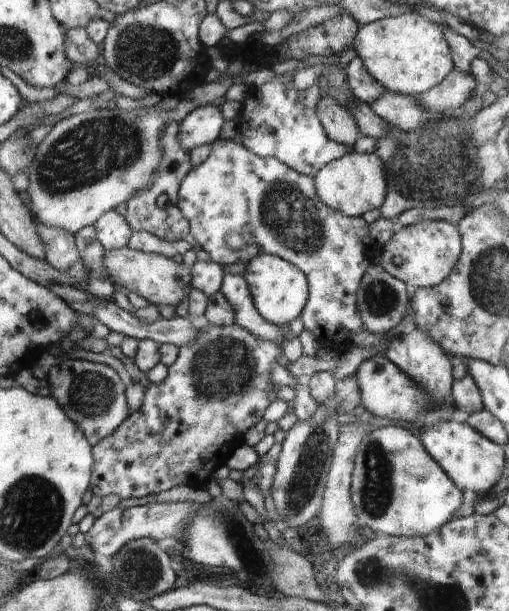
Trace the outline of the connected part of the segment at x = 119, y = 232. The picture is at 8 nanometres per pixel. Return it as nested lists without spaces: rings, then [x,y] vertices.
[[[114,210],[103,213],[94,225],[98,241],[105,250],[119,250],[127,246],[133,231],[126,218]]]

